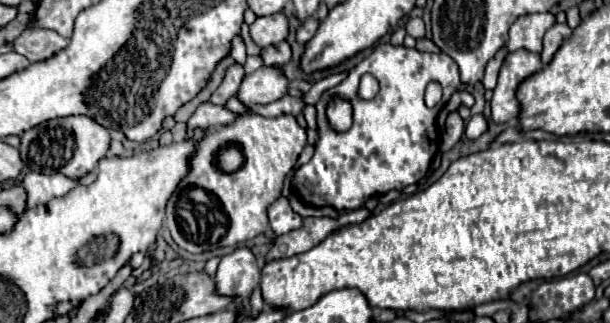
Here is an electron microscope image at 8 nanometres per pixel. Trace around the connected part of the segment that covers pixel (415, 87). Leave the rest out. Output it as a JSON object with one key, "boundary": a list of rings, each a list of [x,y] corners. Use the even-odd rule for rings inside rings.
{"boundary":[[[379,44],[367,58],[349,70],[343,82],[325,90],[315,104],[319,140],[315,144],[311,168],[307,162],[295,172],[293,190],[303,202],[317,208],[333,206],[337,210],[357,210],[371,196],[381,196],[389,190],[403,190],[405,186],[419,182],[439,150],[437,114],[457,88],[459,68],[451,56],[443,52],[425,54],[415,48]],[[365,72],[379,80],[379,94],[373,100],[357,98],[359,78]],[[431,80],[437,80],[443,86],[443,98],[435,108],[427,108],[423,102],[425,86]],[[333,94],[347,96],[355,104],[355,126],[351,126],[349,132],[333,132],[327,124],[325,106]]]}

